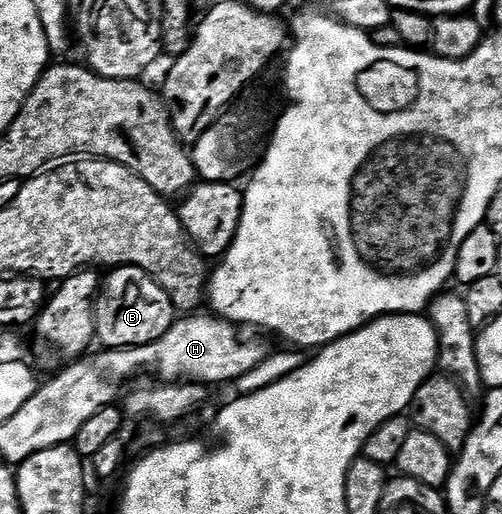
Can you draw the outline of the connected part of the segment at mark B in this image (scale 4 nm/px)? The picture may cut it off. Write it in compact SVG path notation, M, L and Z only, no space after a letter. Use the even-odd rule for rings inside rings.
M133 265L119 266L109 273L112 274L103 278L94 302L95 340L99 344L101 341L104 349L129 349L162 339L178 317L178 310L173 307L166 291L162 291L162 287L158 287L156 280L146 275L146 271Z

